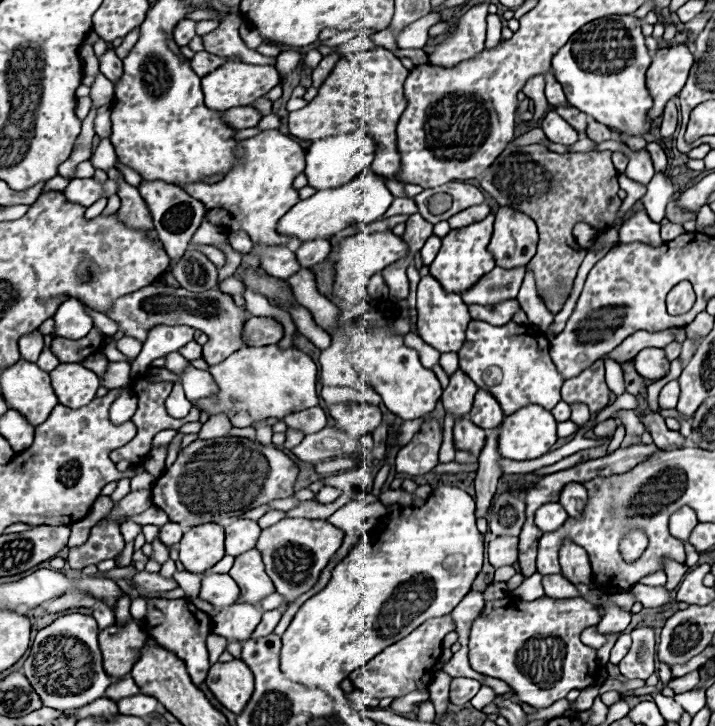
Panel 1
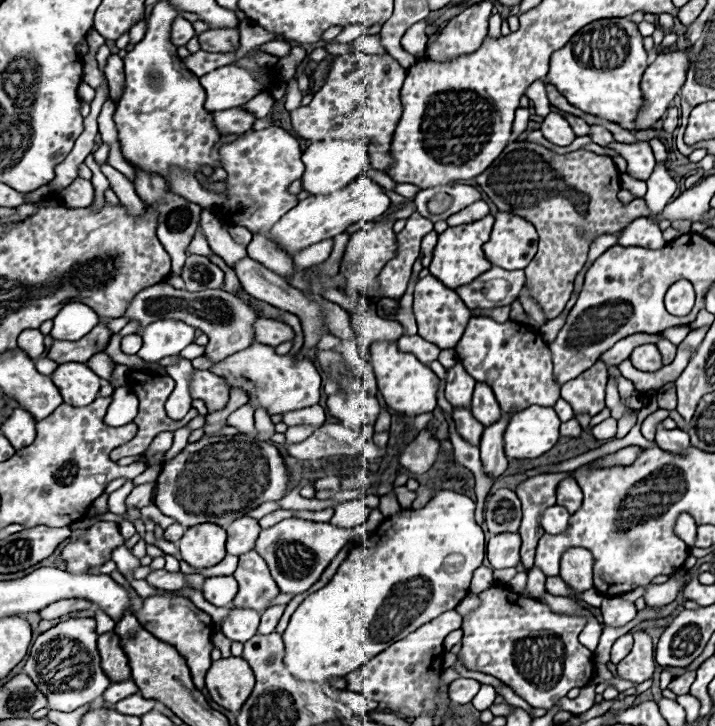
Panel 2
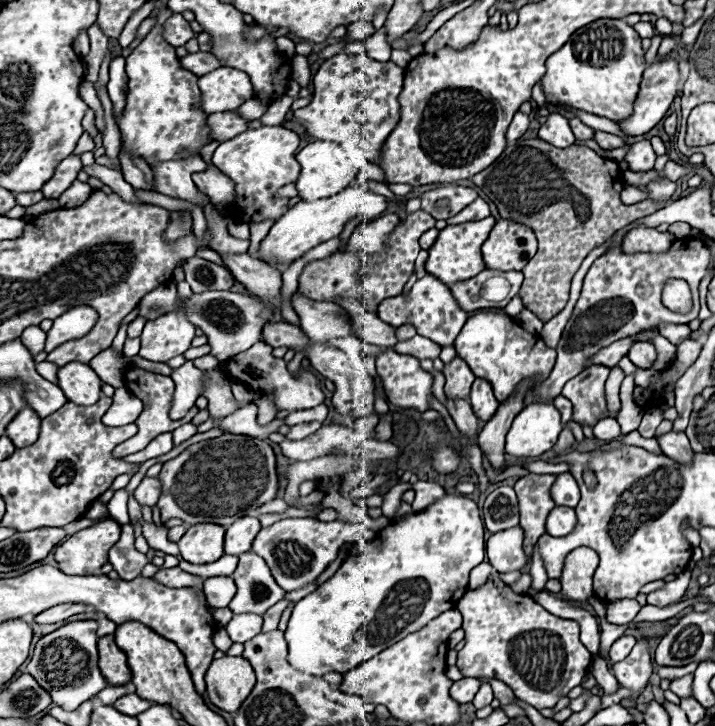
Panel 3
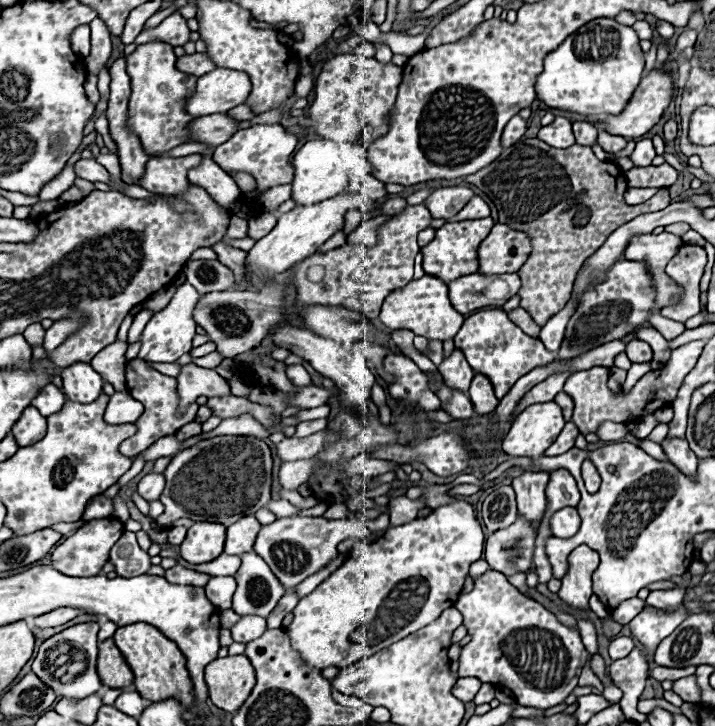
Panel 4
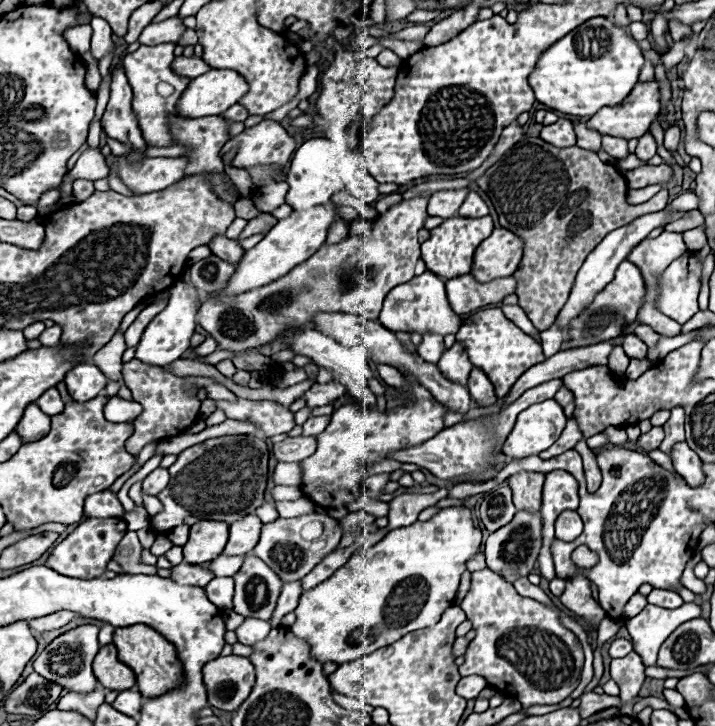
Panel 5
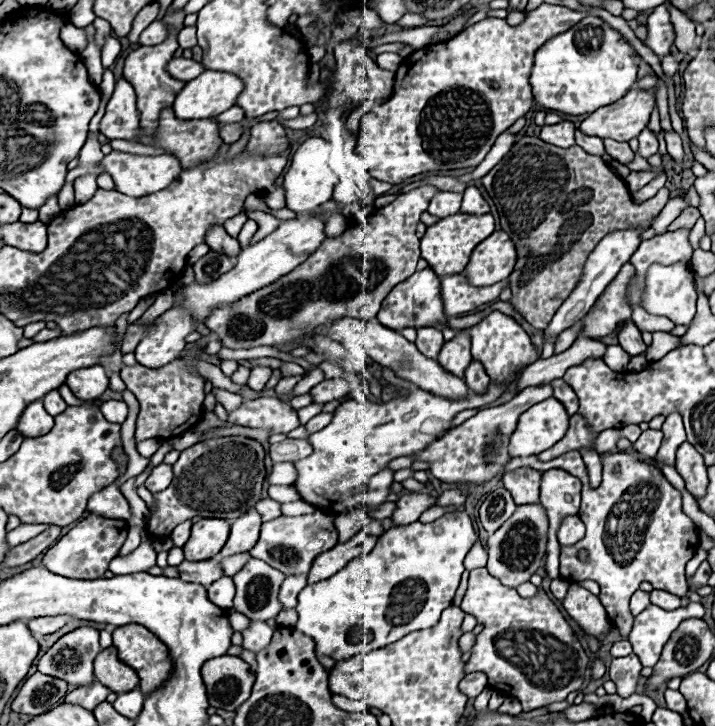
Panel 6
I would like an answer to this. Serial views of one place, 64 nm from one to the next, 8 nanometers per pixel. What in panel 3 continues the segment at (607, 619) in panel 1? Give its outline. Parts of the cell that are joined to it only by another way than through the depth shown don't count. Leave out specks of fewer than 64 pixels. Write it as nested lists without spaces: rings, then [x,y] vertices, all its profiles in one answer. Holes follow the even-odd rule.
[[[614,600],[612,604],[604,604],[606,606],[606,620],[610,624],[628,624],[634,620],[634,616],[640,610],[640,604],[636,600]]]

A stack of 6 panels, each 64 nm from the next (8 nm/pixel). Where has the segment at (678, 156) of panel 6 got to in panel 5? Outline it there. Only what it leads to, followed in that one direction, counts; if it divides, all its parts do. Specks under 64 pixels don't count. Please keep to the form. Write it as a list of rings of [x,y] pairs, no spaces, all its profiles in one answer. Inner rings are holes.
[[[670,124],[666,128],[666,134],[664,134],[664,146],[670,150],[670,152],[676,152],[676,146],[680,142],[680,128],[676,124]]]

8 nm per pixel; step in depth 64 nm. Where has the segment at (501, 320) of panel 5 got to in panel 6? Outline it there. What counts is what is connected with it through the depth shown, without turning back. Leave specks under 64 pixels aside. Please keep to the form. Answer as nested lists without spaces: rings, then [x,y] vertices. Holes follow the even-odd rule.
[[[492,310],[478,324],[474,324],[466,330],[468,330],[470,342],[472,342],[472,358],[480,360],[484,364],[484,370],[488,372],[488,376],[492,380],[500,380],[500,384],[514,382],[518,372],[522,372],[528,364],[532,364],[540,358],[540,354],[536,352],[534,344],[530,342],[530,336],[524,332],[524,328],[498,310]]]

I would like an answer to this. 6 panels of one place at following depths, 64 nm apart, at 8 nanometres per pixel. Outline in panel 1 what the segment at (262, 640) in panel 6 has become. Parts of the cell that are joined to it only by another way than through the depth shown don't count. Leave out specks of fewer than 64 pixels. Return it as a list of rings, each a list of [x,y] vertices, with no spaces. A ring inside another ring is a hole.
[[[232,604],[212,618],[212,632],[228,640],[248,640],[262,616],[262,610],[252,604]]]

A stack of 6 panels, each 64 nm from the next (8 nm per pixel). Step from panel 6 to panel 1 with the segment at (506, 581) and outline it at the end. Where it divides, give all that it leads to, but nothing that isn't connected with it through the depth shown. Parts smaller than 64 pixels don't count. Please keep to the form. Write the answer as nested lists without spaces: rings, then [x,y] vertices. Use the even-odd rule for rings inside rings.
[[[500,536],[496,540],[492,540],[488,544],[488,556],[490,556],[490,564],[494,568],[500,568],[500,566],[510,566],[518,560],[518,538],[516,536]]]

